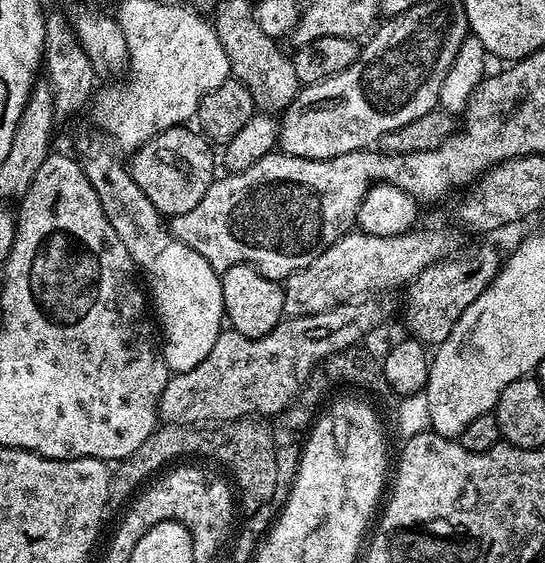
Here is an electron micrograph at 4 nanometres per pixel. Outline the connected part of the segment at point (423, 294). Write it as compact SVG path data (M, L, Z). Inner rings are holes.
M476 247L469 255L464 254L430 265L407 288L408 312L404 319L412 330L409 332L424 345L444 342L455 322L466 312L466 307L491 285L501 269L502 255L492 247Z

